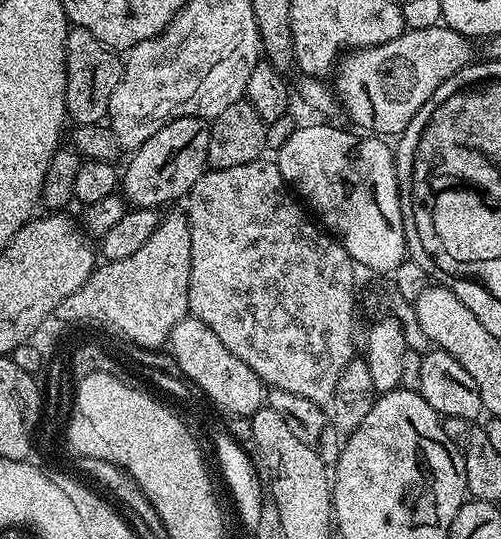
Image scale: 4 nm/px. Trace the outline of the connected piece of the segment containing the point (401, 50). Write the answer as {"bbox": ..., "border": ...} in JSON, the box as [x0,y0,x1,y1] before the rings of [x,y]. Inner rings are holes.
{"bbox":[336,23,476,135],"border":[[[443,23],[436,27],[406,29],[400,36],[388,43],[347,52],[341,58],[336,69],[336,77],[338,73],[336,94],[341,101],[345,116],[351,117],[367,134],[394,133],[393,135],[400,135],[406,130],[408,123],[412,123],[416,111],[420,111],[420,107],[424,107],[424,103],[428,103],[428,99],[434,94],[436,87],[440,87],[440,83],[444,83],[448,79],[452,79],[452,75],[456,75],[475,60],[476,49],[475,46],[473,49],[470,45],[473,45],[471,38],[458,33],[455,29],[449,29]]]}

